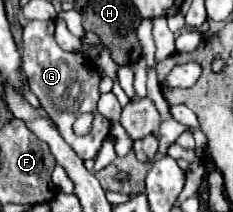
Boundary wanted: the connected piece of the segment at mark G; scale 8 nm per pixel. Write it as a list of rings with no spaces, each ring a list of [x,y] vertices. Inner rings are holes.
[[[30,21],[24,27],[24,35],[22,35],[22,67],[30,81],[30,91],[40,99],[46,113],[54,119],[62,139],[76,151],[80,159],[96,157],[96,153],[102,147],[104,137],[110,131],[110,123],[108,119],[96,113],[96,103],[100,97],[98,93],[100,73],[94,67],[94,63],[80,53],[64,51],[56,43],[54,21]],[[80,113],[96,113],[92,121],[92,131],[88,131],[82,137],[72,131],[72,125]]]

